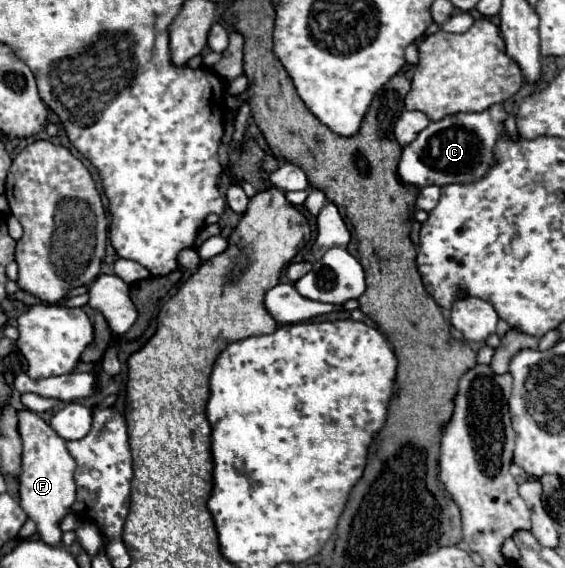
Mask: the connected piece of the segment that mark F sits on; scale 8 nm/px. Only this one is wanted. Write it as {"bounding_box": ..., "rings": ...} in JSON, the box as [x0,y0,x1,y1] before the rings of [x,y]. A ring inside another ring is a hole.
{"bounding_box":[19,408,75,546],"rings":[[[27,408],[19,410],[19,436],[23,440],[23,472],[19,478],[21,506],[31,520],[37,524],[37,532],[43,542],[51,546],[61,544],[59,520],[69,512],[75,502],[75,460],[65,448],[65,440],[37,414]]]}

